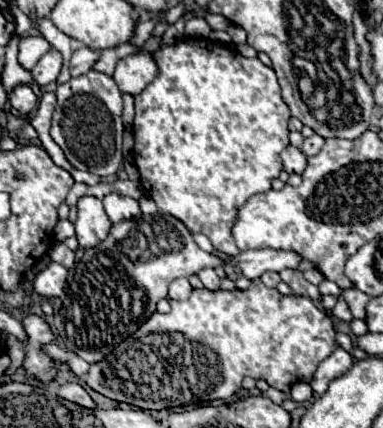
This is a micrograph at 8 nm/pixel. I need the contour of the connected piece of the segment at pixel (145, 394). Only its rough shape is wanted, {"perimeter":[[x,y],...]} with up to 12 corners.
{"perimeter":[[192,291],[86,385],[144,411],[288,393],[338,349],[310,297]]}

